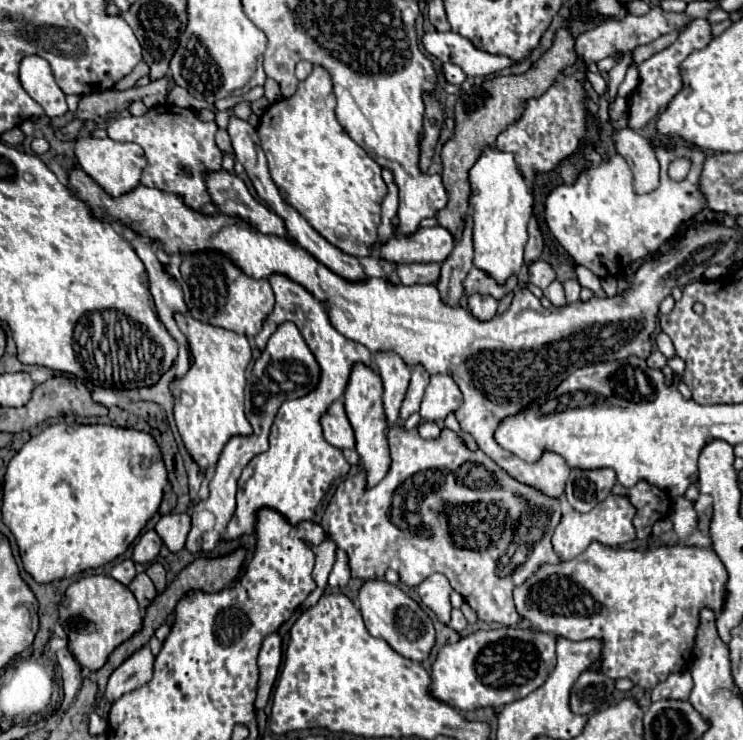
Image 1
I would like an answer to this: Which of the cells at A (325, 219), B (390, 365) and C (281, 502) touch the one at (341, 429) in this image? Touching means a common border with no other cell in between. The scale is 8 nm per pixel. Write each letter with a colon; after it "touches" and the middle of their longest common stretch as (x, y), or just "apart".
A: apart
B: apart
C: touches (322, 426)

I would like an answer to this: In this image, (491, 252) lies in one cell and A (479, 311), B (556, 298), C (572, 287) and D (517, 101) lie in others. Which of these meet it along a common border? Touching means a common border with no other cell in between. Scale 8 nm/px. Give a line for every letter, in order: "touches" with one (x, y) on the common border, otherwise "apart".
A: apart
B: apart
C: apart
D: touches (468, 174)

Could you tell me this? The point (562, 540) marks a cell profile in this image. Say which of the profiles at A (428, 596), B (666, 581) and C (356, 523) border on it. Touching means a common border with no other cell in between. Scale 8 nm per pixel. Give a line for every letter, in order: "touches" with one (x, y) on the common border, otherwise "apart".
A: apart
B: touches (588, 546)
C: touches (551, 540)

